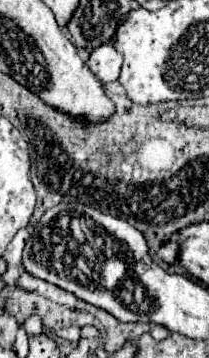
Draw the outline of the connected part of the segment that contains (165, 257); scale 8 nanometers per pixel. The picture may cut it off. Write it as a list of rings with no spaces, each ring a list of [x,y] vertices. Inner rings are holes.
[[[176,236],[171,238],[173,239],[169,239],[169,241],[167,241],[167,243],[165,243],[157,253],[158,257],[168,264],[172,264],[177,261],[179,253],[179,244],[175,239]]]

